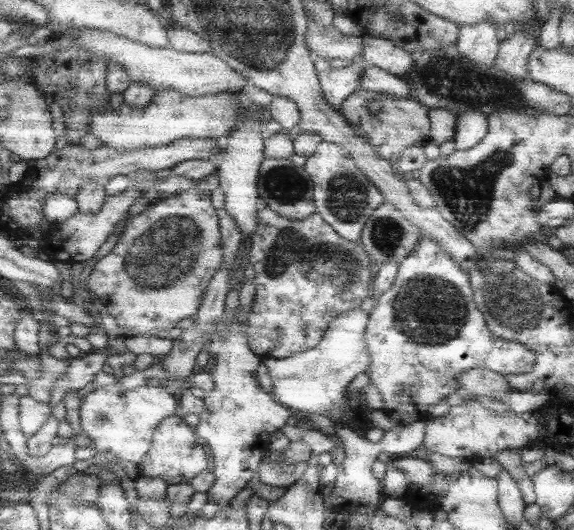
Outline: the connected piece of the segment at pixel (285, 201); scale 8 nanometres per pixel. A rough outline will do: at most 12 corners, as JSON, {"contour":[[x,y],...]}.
{"contour":[[289,158],[263,160],[258,191],[287,219],[316,212],[311,178]]}

